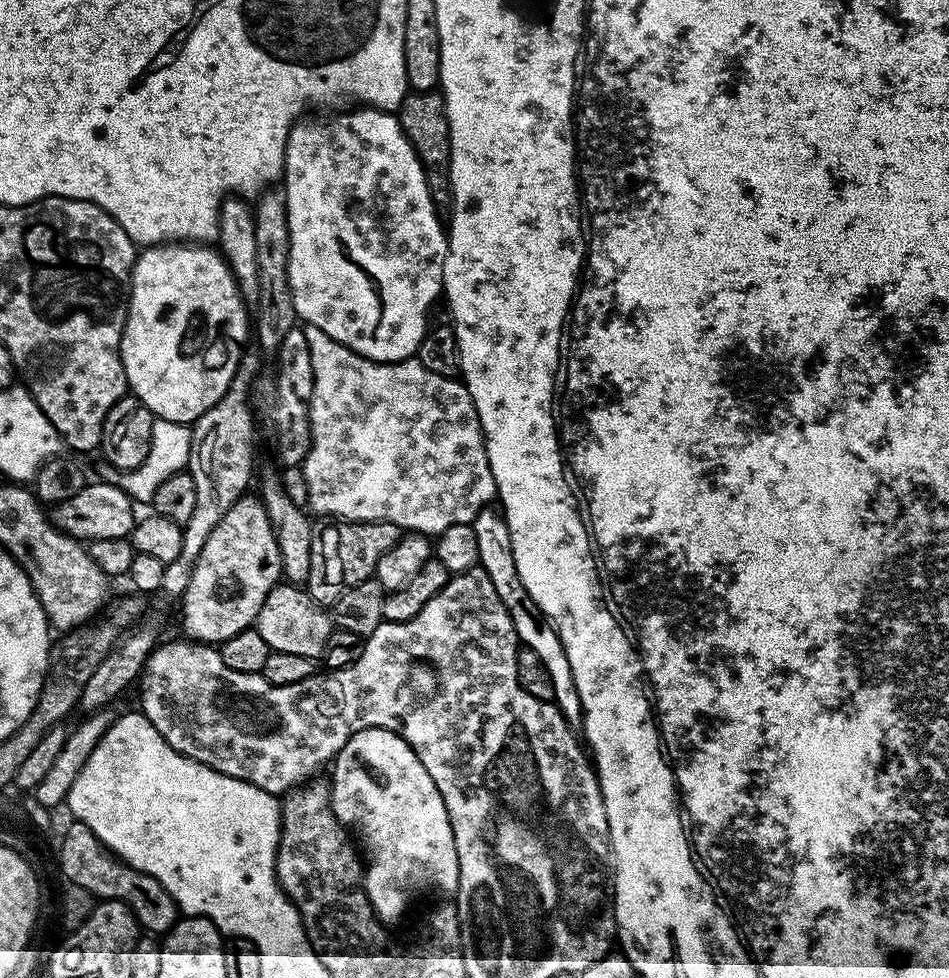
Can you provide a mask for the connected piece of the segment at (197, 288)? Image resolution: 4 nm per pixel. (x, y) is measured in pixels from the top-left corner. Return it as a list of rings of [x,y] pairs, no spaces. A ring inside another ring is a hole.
[[[173,242],[171,244],[153,244],[145,247],[136,257],[136,263],[132,266],[132,286],[128,297],[128,317],[124,323],[124,333],[120,343],[120,357],[124,373],[128,379],[131,395],[137,396],[149,410],[153,417],[166,422],[178,422],[179,424],[193,425],[196,419],[206,410],[210,410],[226,394],[232,379],[236,377],[238,362],[244,357],[246,345],[250,338],[250,312],[236,285],[236,279],[232,277],[227,262],[215,247],[205,246],[200,242]]]

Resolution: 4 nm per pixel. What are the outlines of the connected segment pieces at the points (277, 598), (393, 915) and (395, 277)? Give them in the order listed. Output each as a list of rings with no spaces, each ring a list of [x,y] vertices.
[[[281,582],[266,594],[266,602],[262,602],[262,610],[256,615],[255,628],[262,638],[266,638],[266,646],[270,646],[273,652],[282,654],[302,654],[302,658],[310,658],[315,661],[323,657],[326,638],[334,630],[333,617],[321,605],[317,604],[315,598],[303,587],[287,582]]]
[[[367,728],[349,738],[346,746],[342,746],[336,755],[331,768],[332,812],[362,845],[362,860],[366,865],[362,872],[362,883],[377,921],[389,926],[395,920],[402,919],[408,903],[423,892],[455,893],[460,887],[460,871],[454,830],[450,826],[442,794],[438,794],[438,786],[434,786],[434,778],[426,774],[426,766],[418,762],[418,754],[414,754],[410,745],[390,730]]]
[[[356,106],[351,110],[329,116],[332,116],[329,120],[308,120],[309,118],[297,120],[286,142],[282,191],[286,198],[290,226],[288,281],[290,298],[294,298],[294,310],[307,327],[317,328],[330,334],[334,342],[342,342],[342,346],[354,350],[359,356],[365,356],[367,360],[375,360],[377,364],[396,364],[400,360],[413,359],[419,353],[424,336],[430,331],[428,307],[436,299],[438,301],[441,299],[444,290],[444,260],[448,257],[445,225],[440,225],[440,220],[436,217],[438,209],[432,202],[428,180],[424,176],[424,167],[420,165],[416,152],[404,136],[399,119],[393,113],[381,112],[378,108]]]

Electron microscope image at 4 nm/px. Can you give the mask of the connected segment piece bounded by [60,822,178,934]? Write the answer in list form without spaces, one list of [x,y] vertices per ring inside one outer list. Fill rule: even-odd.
[[[72,822],[65,830],[64,837],[60,840],[60,872],[68,884],[90,890],[90,894],[101,901],[122,902],[135,914],[137,925],[143,931],[144,928],[148,931],[145,933],[166,934],[176,925],[178,909],[174,898],[162,886],[162,882],[158,882],[158,878],[150,874],[131,868],[125,860],[115,856],[85,824]]]

